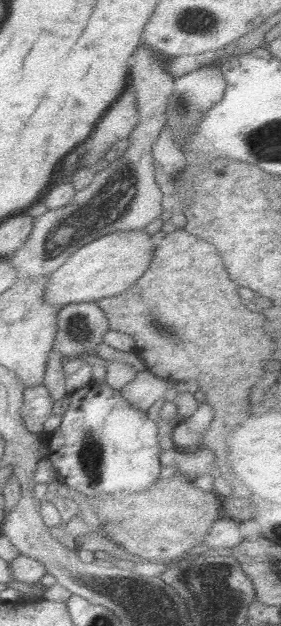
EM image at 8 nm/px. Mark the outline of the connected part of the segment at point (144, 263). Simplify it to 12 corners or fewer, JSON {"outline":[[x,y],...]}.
{"outline":[[116,231],[76,251],[46,283],[64,307],[126,292],[158,239]]}

